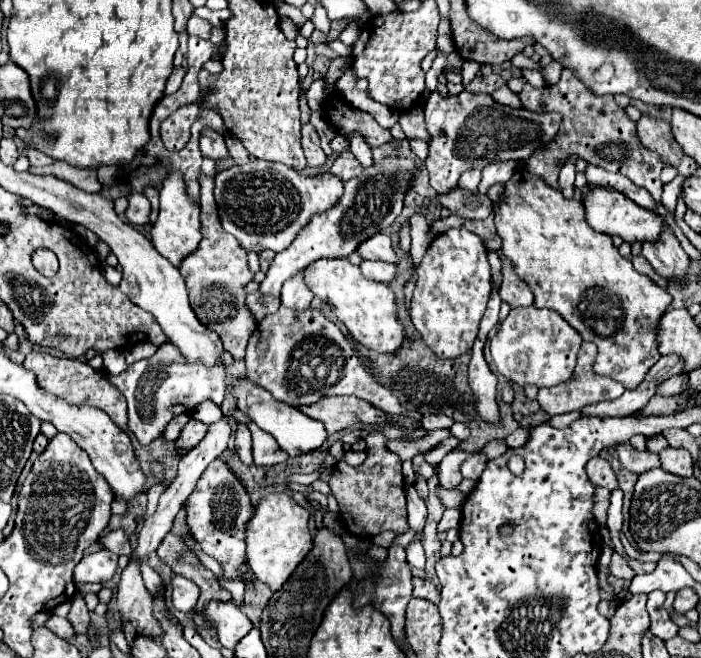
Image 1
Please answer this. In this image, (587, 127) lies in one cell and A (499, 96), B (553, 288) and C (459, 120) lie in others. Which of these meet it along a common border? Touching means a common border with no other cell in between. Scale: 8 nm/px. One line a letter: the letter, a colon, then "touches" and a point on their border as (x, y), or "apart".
A: touches (519, 100)
B: touches (541, 180)
C: touches (555, 133)

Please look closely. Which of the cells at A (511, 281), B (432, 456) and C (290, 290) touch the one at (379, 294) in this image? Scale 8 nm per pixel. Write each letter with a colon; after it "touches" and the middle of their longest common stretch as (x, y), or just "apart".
A: apart
B: apart
C: touches (308, 284)

